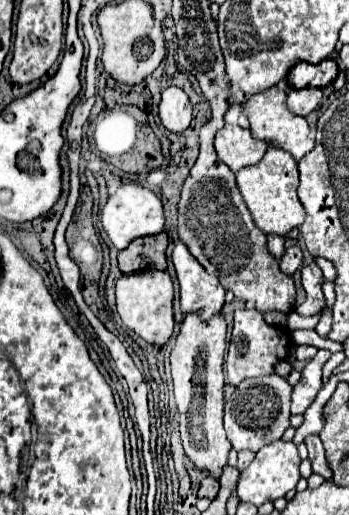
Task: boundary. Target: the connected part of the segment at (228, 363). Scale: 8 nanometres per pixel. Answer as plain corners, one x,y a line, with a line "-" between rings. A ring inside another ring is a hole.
234,310
234,330
230,338
230,348
224,360
224,372
232,386
240,384
246,378
274,374
274,366
286,358
290,348
288,332
282,328
268,326
258,310

